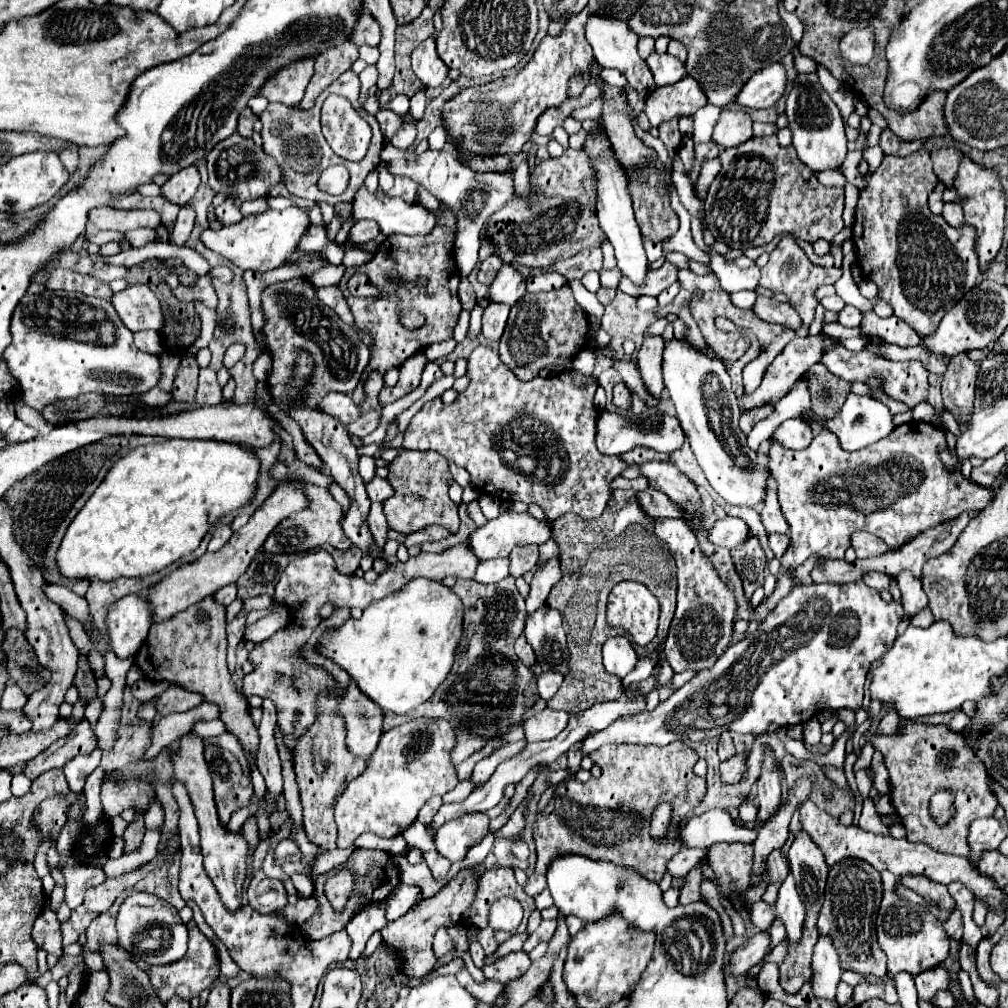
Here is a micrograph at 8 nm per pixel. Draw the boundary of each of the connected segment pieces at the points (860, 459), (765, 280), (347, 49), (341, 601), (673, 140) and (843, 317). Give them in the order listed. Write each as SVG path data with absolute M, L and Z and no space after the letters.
M912 421L912 423L900 425L888 437L854 453L844 451L840 447L838 437L834 437L834 433L830 433L828 429L822 429L810 443L810 447L802 451L792 451L786 447L780 447L778 443L772 443L768 467L770 467L770 475L778 483L778 501L790 525L788 535L792 543L782 557L776 589L758 607L754 607L754 617L762 623L768 617L768 613L774 609L774 605L782 597L786 597L786 593L792 593L794 587L798 587L792 571L798 565L802 565L810 555L822 555L826 559L844 559L844 553L850 547L850 537L856 531L874 533L880 539L884 539L884 543L890 549L898 549L918 533L934 525L940 525L944 521L952 521L960 517L962 511L986 509L986 505L994 501L992 489L974 485L972 479L966 479L962 475L960 467L952 471L946 469L946 465L942 465L942 459L940 459L942 449L948 449L946 431L938 425L924 423L924 421Z
M782 237L780 243L776 245L776 249L770 253L768 263L762 267L762 279L760 279L760 287L770 289L774 293L784 293L790 299L790 305L798 311L802 317L802 325L796 334L800 337L809 335L809 326L814 319L814 309L818 307L818 299L816 299L816 289L828 283L836 283L836 279L842 275L840 269L836 267L820 267L814 265L806 253L798 247L798 243L792 237Z
M352 41L342 43L340 47L336 47L334 51L324 53L322 57L316 59L316 67L314 67L314 77L308 85L308 93L304 95L300 109L308 109L314 105L314 99L326 89L330 87L344 71L348 71L348 67L358 59L358 47Z
M462 543L462 545L456 545L454 549L446 549L442 553L420 553L418 557L410 557L406 563L398 561L396 565L388 567L374 583L366 583L362 577L356 577L356 575L340 573L336 569L330 553L326 553L326 551L308 553L304 557L292 561L284 569L284 573L280 575L280 581L276 585L274 599L276 599L276 603L280 603L288 609L290 625L282 633L276 633L268 641L262 641L254 647L254 651L248 657L254 663L254 671L244 677L244 693L268 697L274 701L274 705L278 709L278 727L282 731L284 745L288 747L292 763L294 763L294 741L298 741L298 737L302 737L302 733L306 733L306 729L310 729L310 725L314 725L314 721L318 717L318 711L314 709L314 701L318 699L318 693L322 693L322 689L330 689L330 685L334 685L334 675L330 675L324 667L316 667L308 661L302 661L302 657L298 657L298 649L302 649L302 645L310 639L312 631L322 621L320 609L326 603L332 603L334 609L342 609L342 607L366 609L372 601L392 595L394 591L398 591L400 587L404 587L408 581L412 581L416 577L426 577L432 581L442 581L448 575L458 577L458 579L460 577L472 579L478 563L480 563L478 557L474 557L474 553L470 553L470 545Z
M674 117L674 121L666 121L666 123L660 125L660 139L668 147L670 161L674 161L674 157L678 155L680 143L682 143L682 133L678 129L678 119L676 117Z
M846 305L846 307L838 313L838 321L836 321L836 323L844 325L844 327L858 327L860 321L862 321L862 313L860 313L856 307Z

